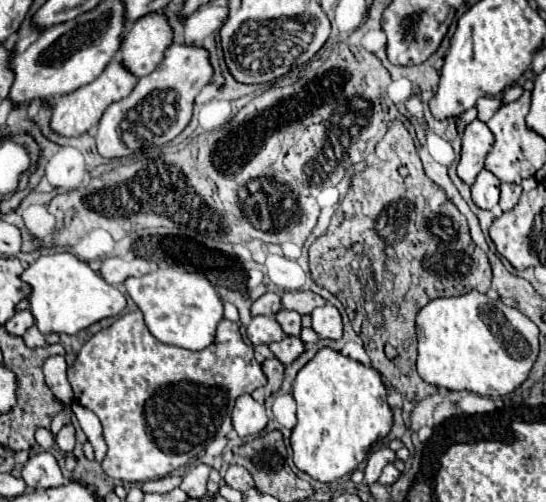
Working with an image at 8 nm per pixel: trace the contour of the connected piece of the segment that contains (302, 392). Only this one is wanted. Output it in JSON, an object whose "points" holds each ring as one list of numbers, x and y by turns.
{"points":[[320,349,314,359,298,371,292,385,292,397,298,405,298,421,290,435,294,465,322,483,332,483,346,473,352,473,366,459,372,445,382,441,392,427,392,409,386,401,386,387,380,379,380,373,344,357,334,349]]}

